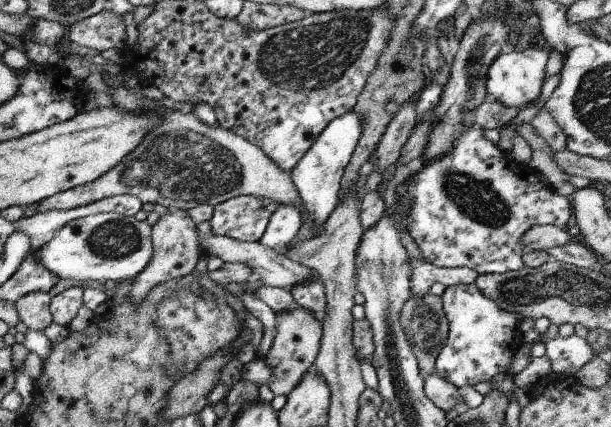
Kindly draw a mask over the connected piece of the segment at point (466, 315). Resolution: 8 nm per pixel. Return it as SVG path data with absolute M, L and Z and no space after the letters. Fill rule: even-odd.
M475 284L446 287L440 295L443 315L447 319L447 337L434 361L434 372L463 390L477 382L489 381L510 365L514 353L522 341L519 315L507 313L491 299L485 299Z

